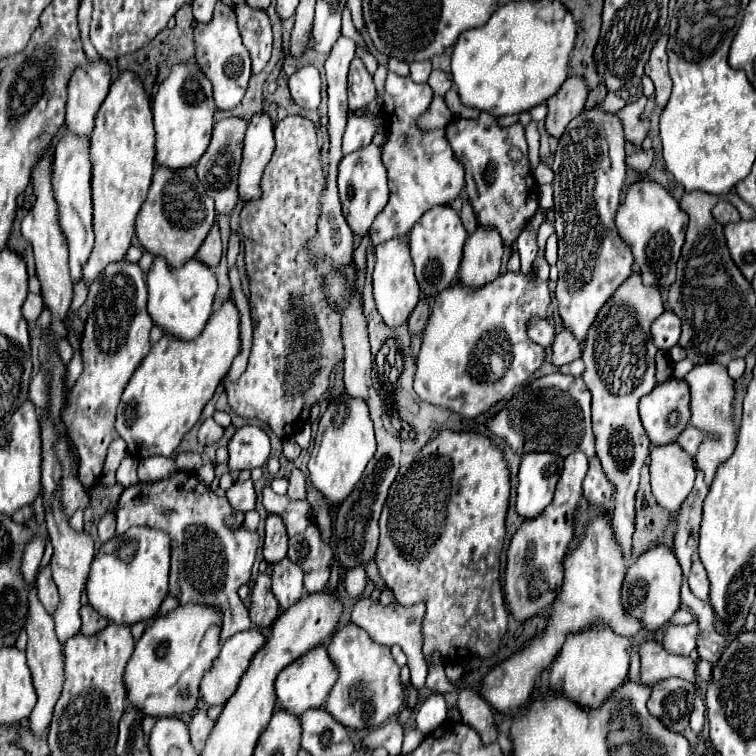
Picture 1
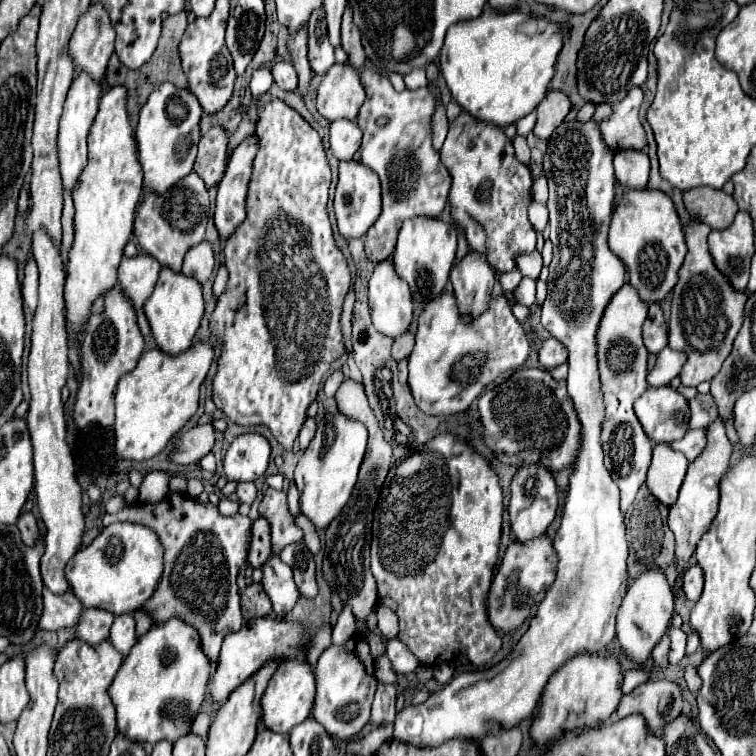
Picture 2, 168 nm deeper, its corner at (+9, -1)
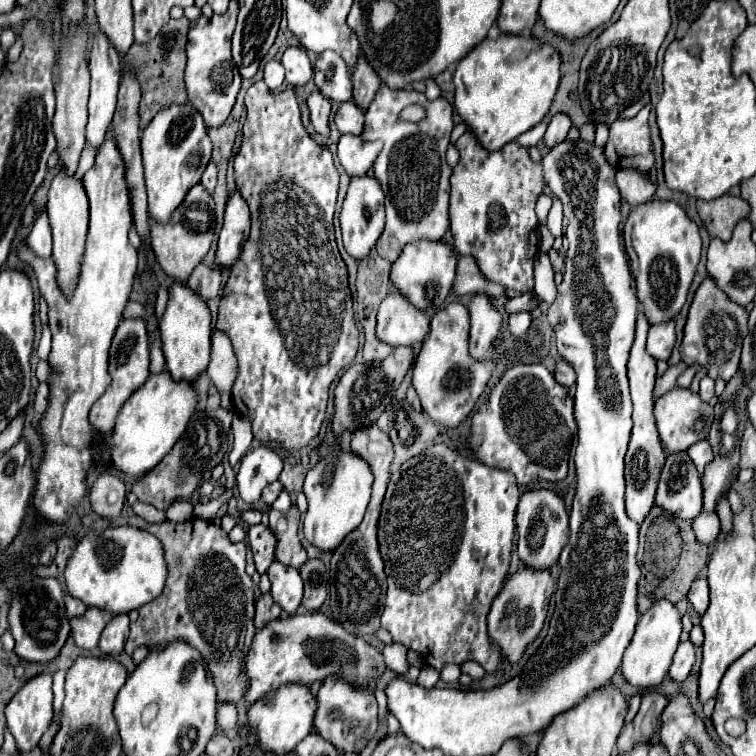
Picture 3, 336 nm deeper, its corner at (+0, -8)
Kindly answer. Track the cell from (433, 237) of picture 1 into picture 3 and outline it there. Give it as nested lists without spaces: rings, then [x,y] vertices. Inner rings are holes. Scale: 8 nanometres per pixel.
[[[419,240],[411,242],[403,248],[401,256],[393,264],[391,270],[391,282],[393,286],[403,292],[411,304],[415,304],[423,312],[439,310],[445,298],[449,296],[455,280],[455,266],[457,266],[457,252],[453,246],[445,244],[443,240]]]

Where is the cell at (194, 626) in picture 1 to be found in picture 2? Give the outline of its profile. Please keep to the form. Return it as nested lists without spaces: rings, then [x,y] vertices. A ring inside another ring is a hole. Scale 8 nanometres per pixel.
[[[174,617],[166,625],[152,627],[130,649],[108,693],[116,707],[118,731],[138,743],[176,743],[190,733],[198,707],[206,697],[210,661],[200,647],[198,633]]]

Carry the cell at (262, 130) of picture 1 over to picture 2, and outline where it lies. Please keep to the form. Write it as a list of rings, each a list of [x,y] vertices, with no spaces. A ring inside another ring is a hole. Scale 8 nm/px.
[[[250,135],[230,157],[226,173],[218,185],[214,223],[218,235],[228,239],[234,235],[234,229],[244,221],[244,201],[248,191],[248,181],[252,175],[252,161],[258,151],[258,139]]]

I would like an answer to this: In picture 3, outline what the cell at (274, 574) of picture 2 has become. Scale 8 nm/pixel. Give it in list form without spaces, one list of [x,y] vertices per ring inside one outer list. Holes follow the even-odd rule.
[[[273,562],[271,568],[267,570],[267,576],[271,580],[273,600],[287,614],[295,614],[295,610],[301,606],[301,600],[303,600],[303,580],[297,568]]]

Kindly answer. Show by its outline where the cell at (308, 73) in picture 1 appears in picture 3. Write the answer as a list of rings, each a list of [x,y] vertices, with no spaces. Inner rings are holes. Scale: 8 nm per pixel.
[[[291,46],[283,52],[281,64],[285,66],[285,82],[293,88],[305,86],[313,78],[313,68],[307,52],[301,46]]]

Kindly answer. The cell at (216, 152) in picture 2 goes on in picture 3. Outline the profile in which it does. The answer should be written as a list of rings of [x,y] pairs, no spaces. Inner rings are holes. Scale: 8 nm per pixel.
[[[209,162],[209,164],[207,164],[207,168],[205,168],[205,172],[203,172],[203,178],[201,178],[201,184],[203,184],[209,192],[215,190],[215,184],[217,184],[217,164],[215,164],[215,162]]]

